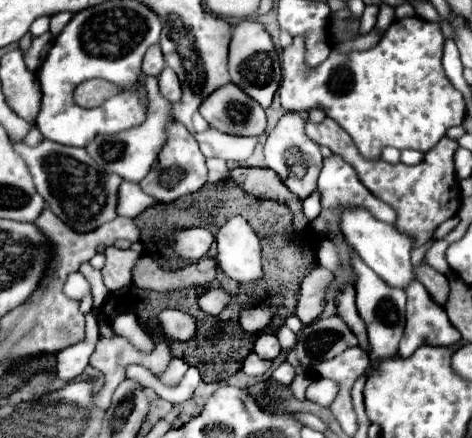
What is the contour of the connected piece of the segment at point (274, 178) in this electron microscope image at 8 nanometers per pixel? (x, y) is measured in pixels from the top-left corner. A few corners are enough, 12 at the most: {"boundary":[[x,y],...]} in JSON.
{"boundary":[[233,168],[231,180],[257,198],[277,200],[293,212],[293,226],[309,220],[301,200],[269,168]]}

